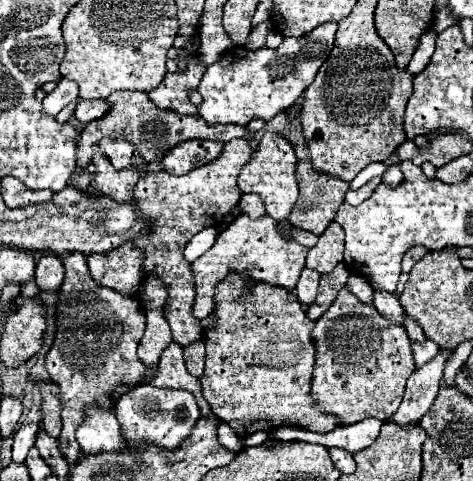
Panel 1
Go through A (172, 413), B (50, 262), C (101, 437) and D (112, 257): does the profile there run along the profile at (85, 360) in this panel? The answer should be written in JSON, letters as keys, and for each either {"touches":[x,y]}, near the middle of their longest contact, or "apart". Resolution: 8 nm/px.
{"A":{"touches":[128,390]},"B":{"touches":[63,272]},"C":{"touches":[85,419]},"D":{"touches":[105,285]}}

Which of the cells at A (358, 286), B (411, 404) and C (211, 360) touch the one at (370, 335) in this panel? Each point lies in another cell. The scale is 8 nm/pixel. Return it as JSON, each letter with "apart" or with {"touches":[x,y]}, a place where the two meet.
{"A":{"touches":[357,297]},"B":{"touches":[403,393]},"C":{"touches":[311,378]}}

